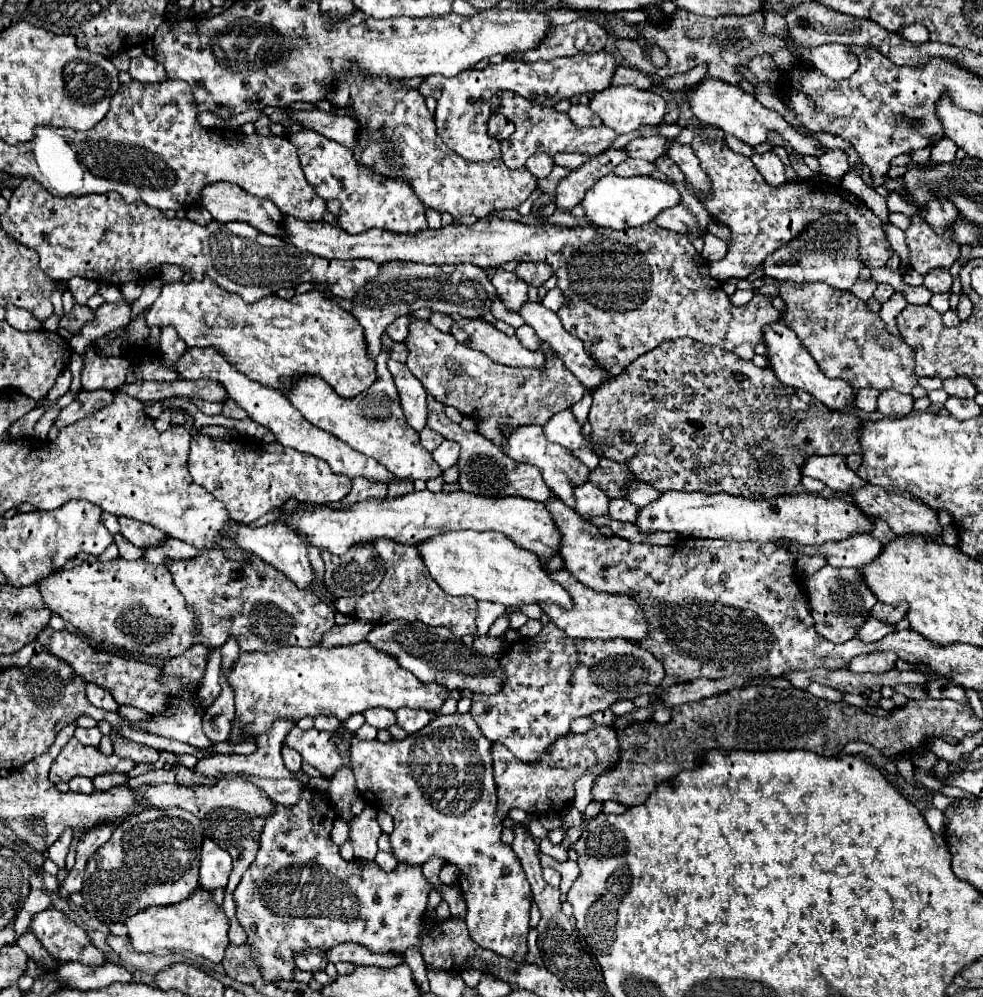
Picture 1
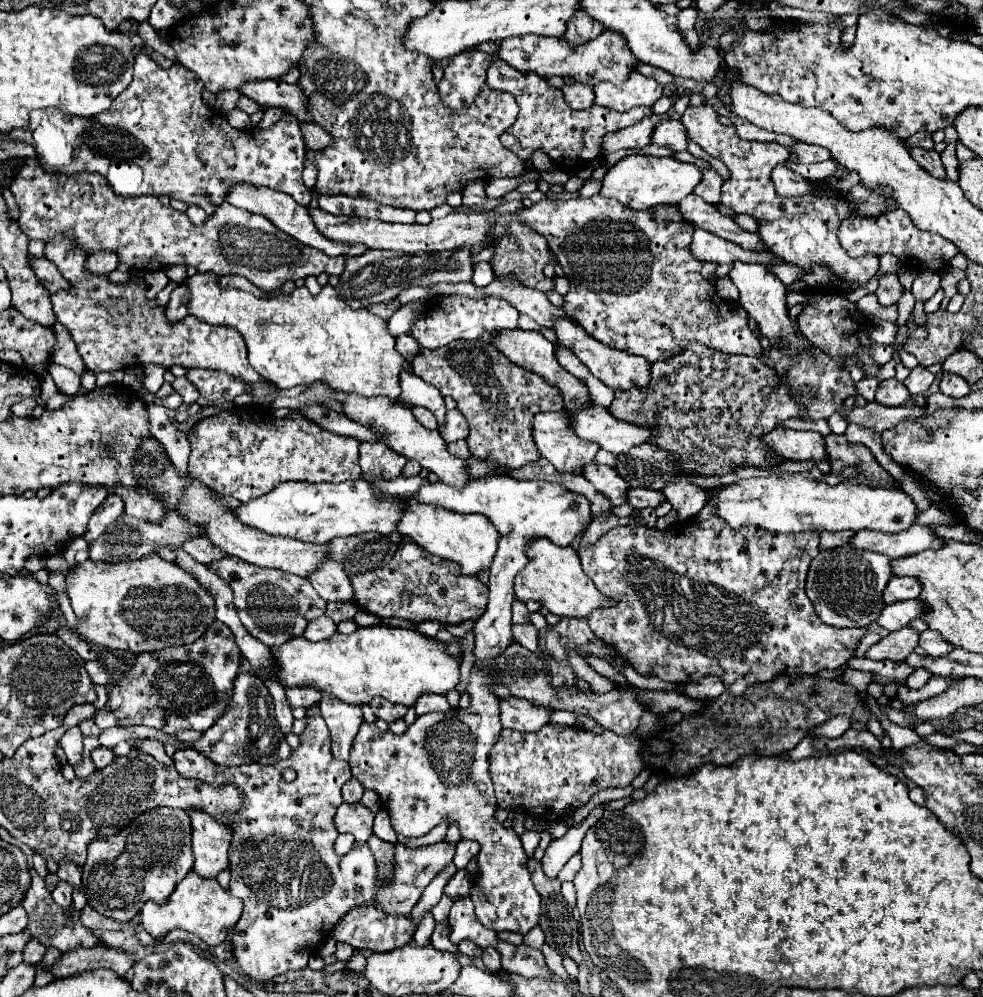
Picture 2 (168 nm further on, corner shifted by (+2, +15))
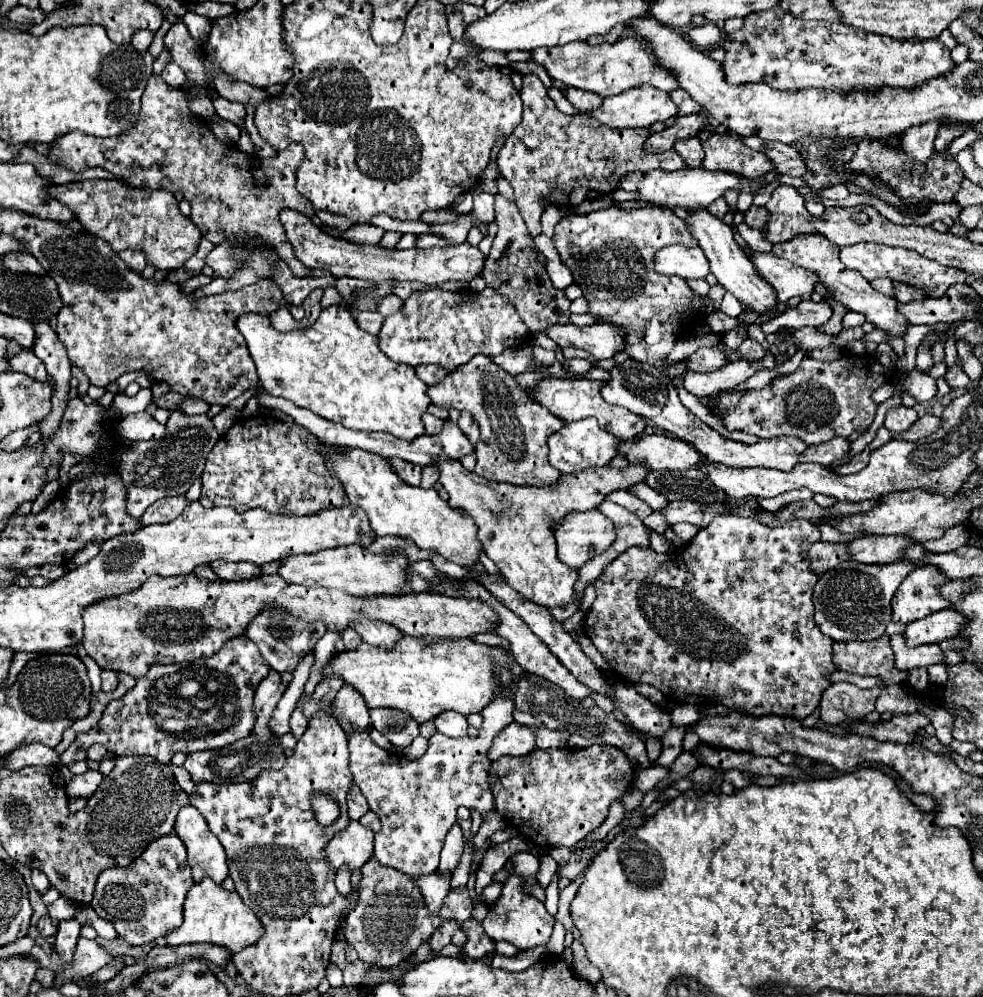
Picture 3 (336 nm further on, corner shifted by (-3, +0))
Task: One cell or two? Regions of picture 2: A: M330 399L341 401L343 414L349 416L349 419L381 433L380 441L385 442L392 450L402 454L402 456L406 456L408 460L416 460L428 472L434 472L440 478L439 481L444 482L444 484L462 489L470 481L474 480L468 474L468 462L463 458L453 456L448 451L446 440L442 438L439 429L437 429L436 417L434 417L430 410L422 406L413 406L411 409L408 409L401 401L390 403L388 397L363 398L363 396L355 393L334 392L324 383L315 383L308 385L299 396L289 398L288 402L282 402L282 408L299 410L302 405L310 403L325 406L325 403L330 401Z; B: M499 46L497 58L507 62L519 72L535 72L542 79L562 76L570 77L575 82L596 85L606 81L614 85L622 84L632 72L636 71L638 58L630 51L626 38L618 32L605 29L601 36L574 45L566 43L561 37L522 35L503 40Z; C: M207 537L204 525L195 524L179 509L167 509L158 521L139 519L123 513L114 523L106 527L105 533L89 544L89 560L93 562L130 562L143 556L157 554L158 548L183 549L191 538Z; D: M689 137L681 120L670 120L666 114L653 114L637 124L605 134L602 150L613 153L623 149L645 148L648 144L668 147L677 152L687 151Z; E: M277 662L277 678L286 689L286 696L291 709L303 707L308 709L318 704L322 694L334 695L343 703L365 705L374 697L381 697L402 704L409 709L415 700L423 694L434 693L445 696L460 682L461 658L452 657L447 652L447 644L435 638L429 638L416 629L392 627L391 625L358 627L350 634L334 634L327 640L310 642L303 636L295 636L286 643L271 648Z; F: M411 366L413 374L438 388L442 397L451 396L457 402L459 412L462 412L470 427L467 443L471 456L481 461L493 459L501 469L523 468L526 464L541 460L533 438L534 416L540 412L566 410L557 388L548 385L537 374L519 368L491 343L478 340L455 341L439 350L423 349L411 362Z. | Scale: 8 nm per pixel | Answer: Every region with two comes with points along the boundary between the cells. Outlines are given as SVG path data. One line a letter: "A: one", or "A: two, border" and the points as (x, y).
A: two, border (411, 409), (411, 414), (423, 426), (436, 429)
B: one
C: one
D: two, border (669, 119), (663, 120), (653, 128), (651, 143)
E: two, border (287, 689), (293, 686), (311, 686), (321, 694)
F: one

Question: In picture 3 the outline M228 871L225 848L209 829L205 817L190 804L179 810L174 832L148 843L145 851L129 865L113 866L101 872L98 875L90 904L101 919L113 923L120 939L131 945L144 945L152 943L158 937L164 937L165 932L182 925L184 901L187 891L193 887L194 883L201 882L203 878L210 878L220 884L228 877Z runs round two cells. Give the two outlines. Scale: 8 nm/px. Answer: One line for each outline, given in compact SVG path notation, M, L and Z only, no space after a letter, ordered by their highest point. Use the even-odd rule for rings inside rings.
M190 804L179 810L174 832L179 835L183 844L185 844L194 883L201 882L203 878L210 878L215 883L220 884L228 877L229 868L225 848L221 845L219 838L211 832L209 824L198 809Z
M172 832L148 843L145 851L129 865L101 872L90 904L101 919L113 923L120 939L131 945L144 945L182 925L184 901L193 885L185 844Z

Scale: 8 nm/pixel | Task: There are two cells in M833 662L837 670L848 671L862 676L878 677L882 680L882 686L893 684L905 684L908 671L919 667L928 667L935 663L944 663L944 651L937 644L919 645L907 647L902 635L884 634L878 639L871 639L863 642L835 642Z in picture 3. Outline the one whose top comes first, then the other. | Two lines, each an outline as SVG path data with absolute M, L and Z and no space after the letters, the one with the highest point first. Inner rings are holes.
M888 634L863 642L835 642L833 649L837 670L878 677L884 687L906 682L908 672L896 669Z
M891 635L891 649L894 653L895 667L899 671L911 671L919 667L928 667L935 663L944 663L944 651L937 644L907 647L902 635Z

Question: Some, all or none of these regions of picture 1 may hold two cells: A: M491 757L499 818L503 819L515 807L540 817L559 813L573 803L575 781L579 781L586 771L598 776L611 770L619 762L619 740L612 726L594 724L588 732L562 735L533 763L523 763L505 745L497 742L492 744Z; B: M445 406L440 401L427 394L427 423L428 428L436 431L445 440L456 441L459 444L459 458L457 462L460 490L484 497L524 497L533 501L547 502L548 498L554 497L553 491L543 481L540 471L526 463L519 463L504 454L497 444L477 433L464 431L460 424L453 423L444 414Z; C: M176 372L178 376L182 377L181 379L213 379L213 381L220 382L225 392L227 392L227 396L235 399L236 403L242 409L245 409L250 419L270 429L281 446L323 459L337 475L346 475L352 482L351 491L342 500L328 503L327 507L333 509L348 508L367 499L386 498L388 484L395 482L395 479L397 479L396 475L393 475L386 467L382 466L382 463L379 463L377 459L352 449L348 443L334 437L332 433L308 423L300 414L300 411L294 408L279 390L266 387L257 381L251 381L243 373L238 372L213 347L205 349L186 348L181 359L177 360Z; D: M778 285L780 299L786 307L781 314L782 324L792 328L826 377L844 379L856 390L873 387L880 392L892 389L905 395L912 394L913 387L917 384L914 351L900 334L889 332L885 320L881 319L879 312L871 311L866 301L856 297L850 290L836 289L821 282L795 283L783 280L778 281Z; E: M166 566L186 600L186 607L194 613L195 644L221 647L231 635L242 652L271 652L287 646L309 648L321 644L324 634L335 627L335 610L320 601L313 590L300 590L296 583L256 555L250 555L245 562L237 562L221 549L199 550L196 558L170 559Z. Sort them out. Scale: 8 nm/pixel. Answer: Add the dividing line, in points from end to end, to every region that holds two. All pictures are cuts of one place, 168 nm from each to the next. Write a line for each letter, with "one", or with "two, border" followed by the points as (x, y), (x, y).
A: one
B: one
C: two, border (351, 480), (361, 476), (373, 482), (383, 481), (387, 484)
D: one
E: one

